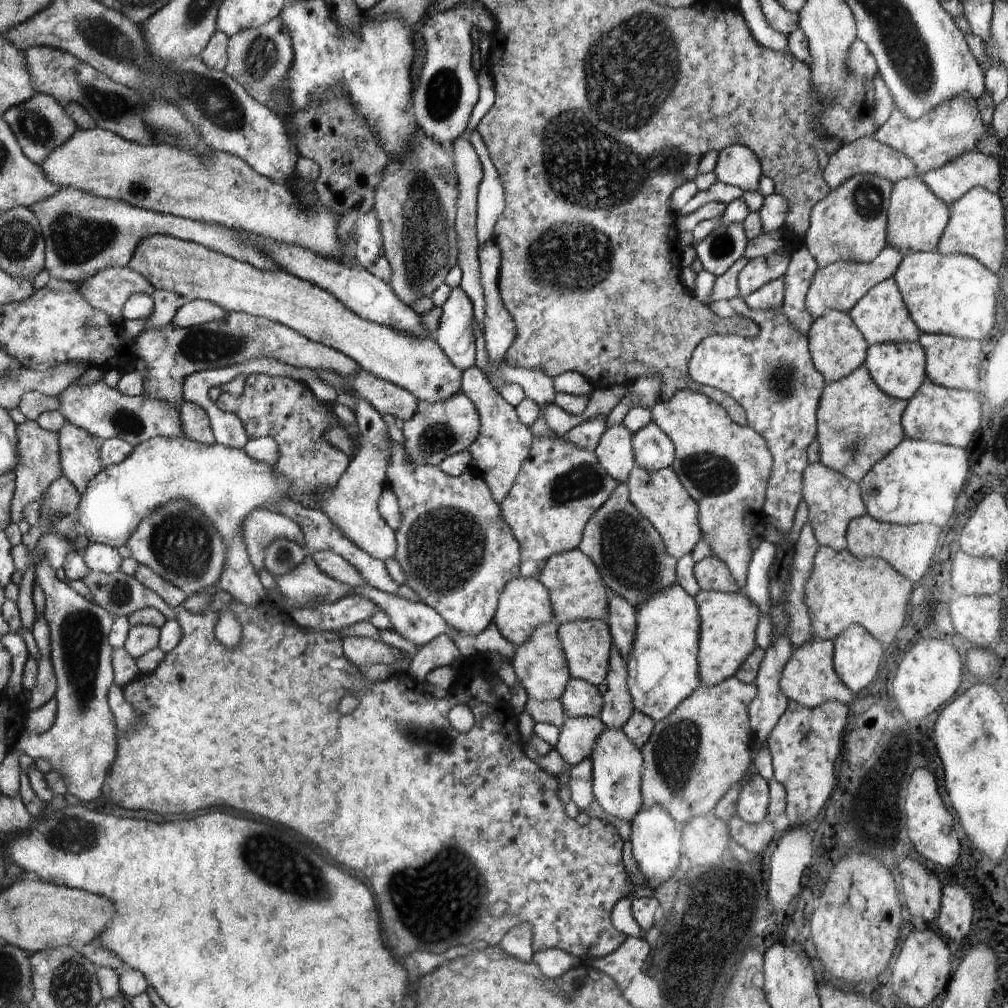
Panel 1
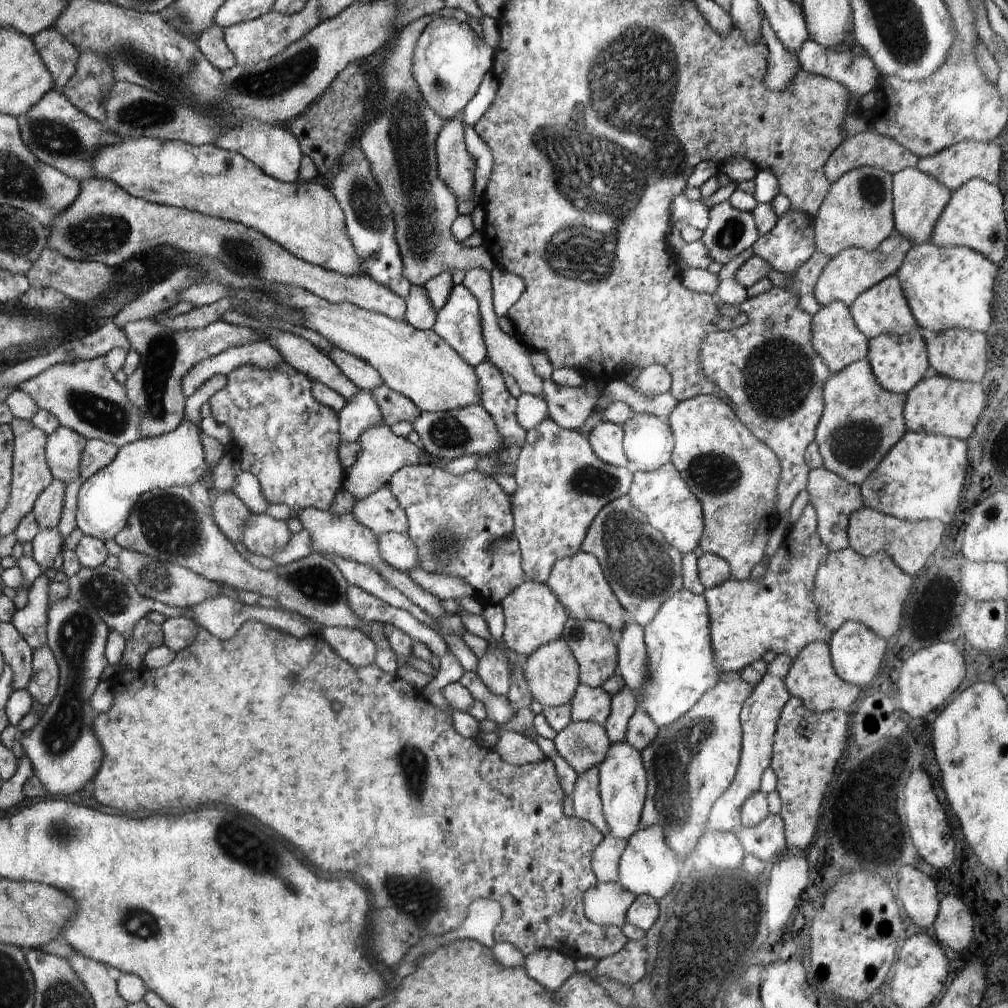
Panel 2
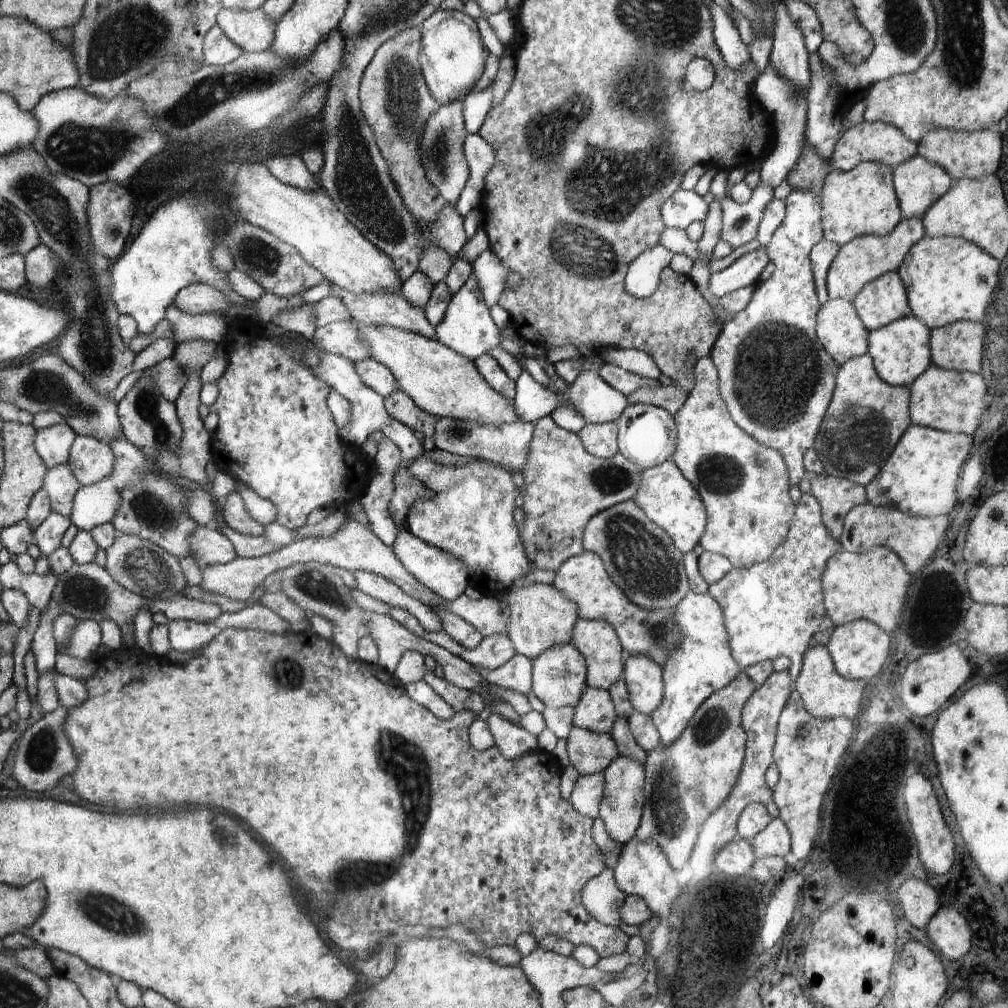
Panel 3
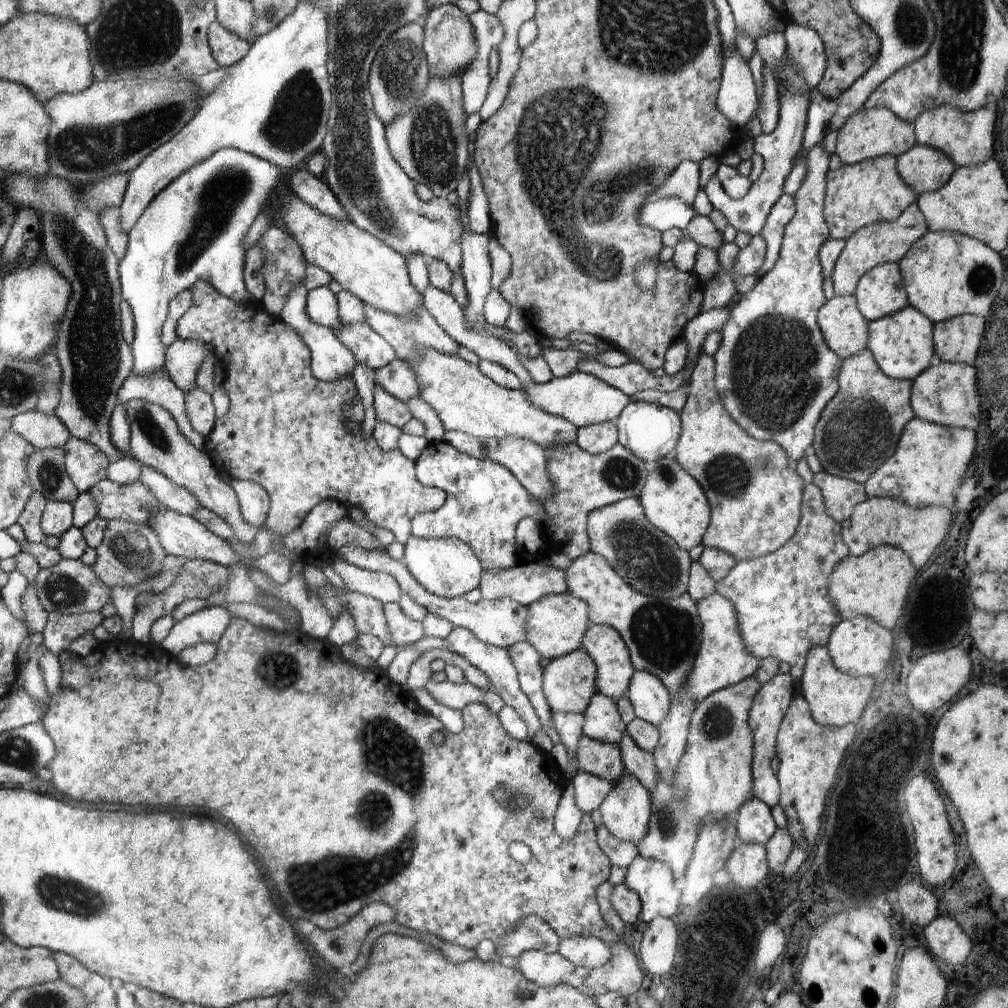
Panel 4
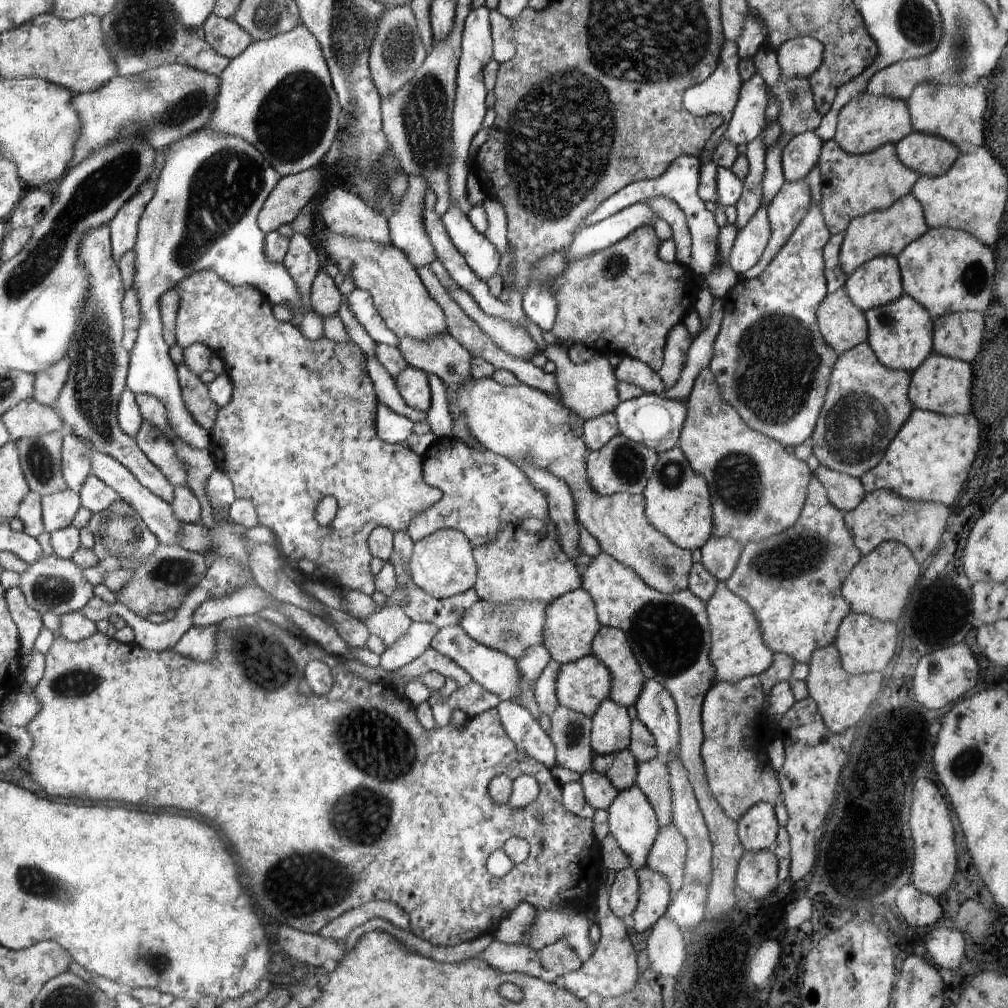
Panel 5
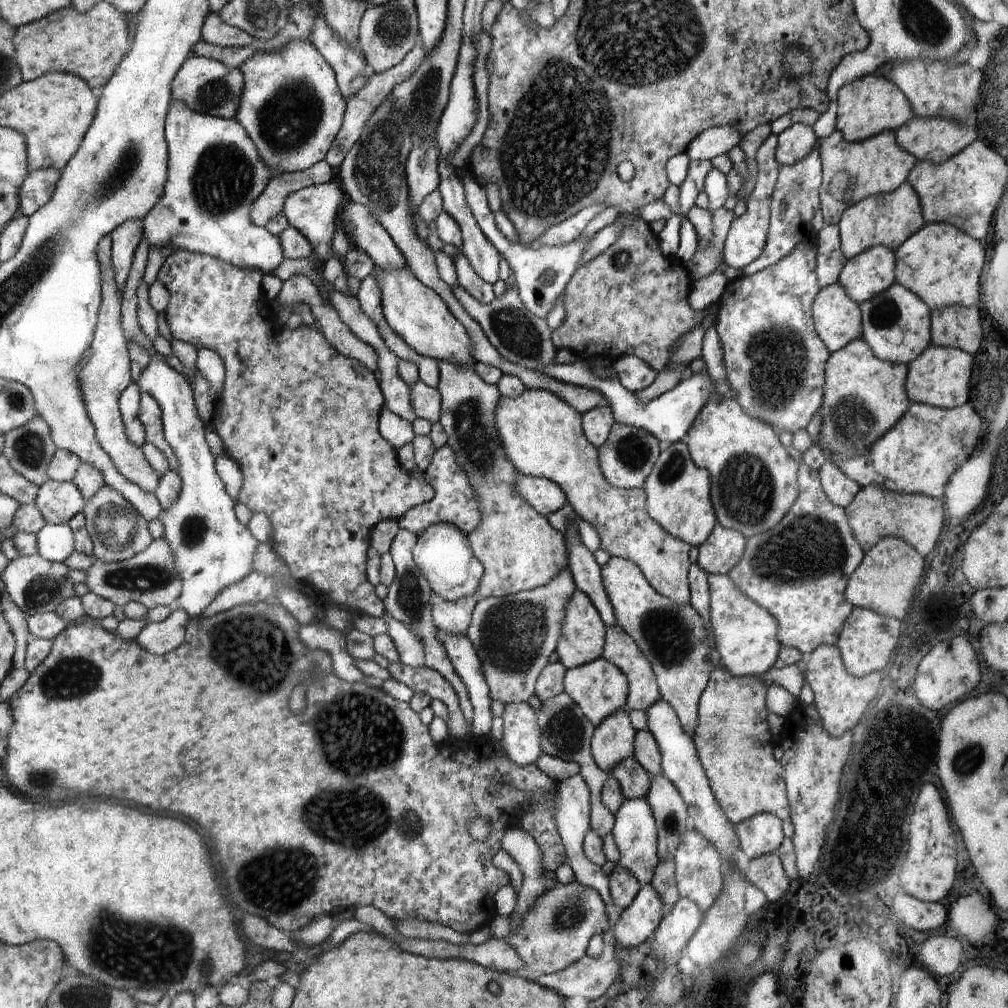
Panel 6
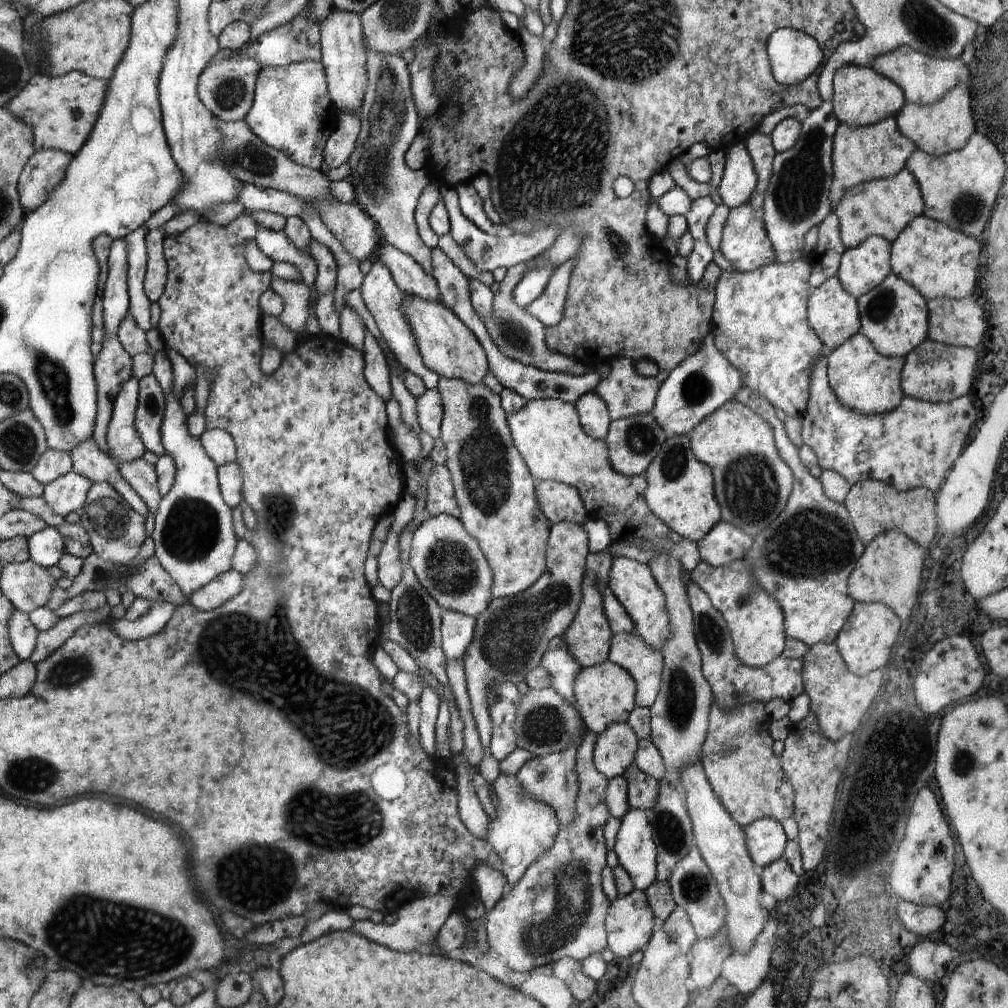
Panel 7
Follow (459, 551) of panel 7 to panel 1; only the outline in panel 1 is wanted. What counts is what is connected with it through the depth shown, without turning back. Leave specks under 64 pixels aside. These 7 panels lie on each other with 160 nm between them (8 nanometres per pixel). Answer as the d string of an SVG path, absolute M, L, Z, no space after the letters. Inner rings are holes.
M351 391L344 392L356 399L355 424L361 432L363 443L358 452L350 458L350 464L336 486L321 492L318 510L326 513L340 532L359 549L375 559L385 561L393 558L397 549L396 533L378 512L378 501L387 485L390 438L382 415L366 400L356 397Z

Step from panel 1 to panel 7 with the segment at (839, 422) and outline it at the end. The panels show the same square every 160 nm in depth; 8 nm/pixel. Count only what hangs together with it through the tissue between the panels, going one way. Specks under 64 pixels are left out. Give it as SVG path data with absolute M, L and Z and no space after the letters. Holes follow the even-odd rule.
M861 332L827 352L827 375L832 392L847 409L866 416L889 413L902 402L901 372L905 357L882 356Z

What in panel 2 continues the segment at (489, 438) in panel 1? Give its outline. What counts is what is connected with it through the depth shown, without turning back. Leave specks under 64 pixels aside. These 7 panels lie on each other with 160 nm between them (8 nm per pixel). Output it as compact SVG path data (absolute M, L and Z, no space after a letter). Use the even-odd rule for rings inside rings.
M485 359L475 367L475 370L478 376L477 391L479 392L479 402L484 407L484 410L487 410L494 419L497 431L501 433L502 440L504 441L504 447L501 448L501 451L496 451L494 454L488 456L494 456L504 465L515 465L520 451L525 445L527 435L527 431L520 426L520 423L515 417L517 400L507 391L504 375L498 366L495 366L488 359Z

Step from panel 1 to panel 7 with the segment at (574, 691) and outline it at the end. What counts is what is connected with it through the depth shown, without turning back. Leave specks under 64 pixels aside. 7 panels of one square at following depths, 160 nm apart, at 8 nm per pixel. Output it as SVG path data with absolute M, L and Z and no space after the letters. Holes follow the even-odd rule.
M627 722L610 724L596 739L594 766L608 781L622 776L635 762L638 741L639 738Z

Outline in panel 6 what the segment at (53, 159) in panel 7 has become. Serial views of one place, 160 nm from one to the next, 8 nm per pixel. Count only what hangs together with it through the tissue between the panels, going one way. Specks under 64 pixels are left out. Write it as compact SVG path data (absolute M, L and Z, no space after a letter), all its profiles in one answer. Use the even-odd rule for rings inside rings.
M40 168L29 172L29 179L25 180L21 188L21 208L25 218L29 218L38 208L46 205L54 193L60 176L61 171L54 168L46 168L46 170Z

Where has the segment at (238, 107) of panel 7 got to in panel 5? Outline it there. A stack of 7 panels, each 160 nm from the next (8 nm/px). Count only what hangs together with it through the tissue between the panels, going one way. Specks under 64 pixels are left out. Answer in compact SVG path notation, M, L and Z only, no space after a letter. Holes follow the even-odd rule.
M178 63L149 68L148 71L122 78L112 78L97 91L74 96L74 106L81 116L81 134L76 142L69 171L92 153L118 140L127 130L137 129L154 149L160 150L205 126L216 112L221 78Z

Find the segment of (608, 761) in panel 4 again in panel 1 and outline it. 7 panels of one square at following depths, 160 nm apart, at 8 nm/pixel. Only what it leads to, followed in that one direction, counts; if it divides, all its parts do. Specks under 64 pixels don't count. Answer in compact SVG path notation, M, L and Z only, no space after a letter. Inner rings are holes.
M568 717L560 728L555 749L573 767L590 758L596 739L604 729L600 717Z

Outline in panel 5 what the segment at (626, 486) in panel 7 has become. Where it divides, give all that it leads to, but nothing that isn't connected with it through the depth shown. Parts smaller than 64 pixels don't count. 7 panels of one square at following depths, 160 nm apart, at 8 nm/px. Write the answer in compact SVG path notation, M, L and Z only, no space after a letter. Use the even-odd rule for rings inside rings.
M492 377L472 379L466 381L459 389L451 391L445 388L451 417L456 419L463 415L467 421L469 434L486 450L506 457L512 462L514 459L526 461L535 467L555 474L562 479L571 490L575 502L578 522L599 542L602 551L613 556L620 564L631 568L646 586L661 593L675 593L689 588L689 572L693 565L691 550L683 549L672 544L666 536L654 528L645 513L644 495L616 493L612 496L600 496L589 485L587 478L588 447L581 437L581 428L584 423L580 417L567 409L557 398L548 396L545 392L530 388L520 382L514 386L502 386Z

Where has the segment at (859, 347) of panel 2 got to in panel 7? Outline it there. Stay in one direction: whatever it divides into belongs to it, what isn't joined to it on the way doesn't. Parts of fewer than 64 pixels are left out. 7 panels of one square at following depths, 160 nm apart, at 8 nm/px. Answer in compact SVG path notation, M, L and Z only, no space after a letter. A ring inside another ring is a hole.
M837 276L830 277L810 292L807 302L807 321L816 336L823 342L827 352L838 348L861 330L857 299L845 291Z

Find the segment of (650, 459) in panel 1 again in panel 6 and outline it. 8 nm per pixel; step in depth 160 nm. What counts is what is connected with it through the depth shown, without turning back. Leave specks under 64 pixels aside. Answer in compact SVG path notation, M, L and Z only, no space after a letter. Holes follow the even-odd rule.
M581 360L571 364L548 364L548 366L545 365L542 368L541 372L550 376L550 378L554 378L554 380L599 391L606 398L607 406L612 410L615 422L630 424L635 428L646 428L650 434L654 434L654 439L658 440L662 447L686 439L688 430L690 430L694 420L697 419L702 406L708 400L712 400L710 396L714 394L714 382L712 382L708 372L703 371L692 372L688 379L687 376L682 378L672 390L664 392L664 394L646 402L646 404L642 404L638 400L638 396L634 396L634 393L626 391L618 377L599 378Z

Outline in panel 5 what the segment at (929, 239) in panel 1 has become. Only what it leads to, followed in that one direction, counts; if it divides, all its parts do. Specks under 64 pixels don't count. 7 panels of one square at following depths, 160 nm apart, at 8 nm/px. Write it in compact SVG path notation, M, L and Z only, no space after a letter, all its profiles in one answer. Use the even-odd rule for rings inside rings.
M913 131L895 144L900 162L919 176L939 177L954 164L960 154L950 141Z

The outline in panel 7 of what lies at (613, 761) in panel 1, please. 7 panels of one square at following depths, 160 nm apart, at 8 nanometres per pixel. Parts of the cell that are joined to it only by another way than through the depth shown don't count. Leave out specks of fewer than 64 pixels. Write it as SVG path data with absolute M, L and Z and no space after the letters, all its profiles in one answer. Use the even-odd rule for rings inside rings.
M628 809L621 818L614 851L619 865L629 874L636 890L645 890L657 880L657 850L652 836L652 827L644 809Z

